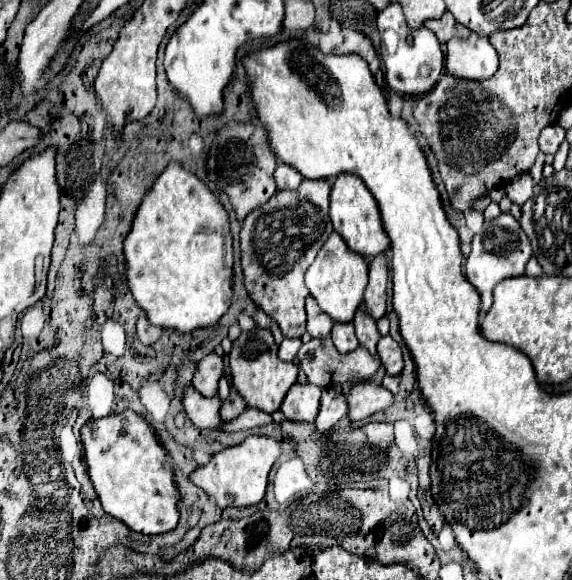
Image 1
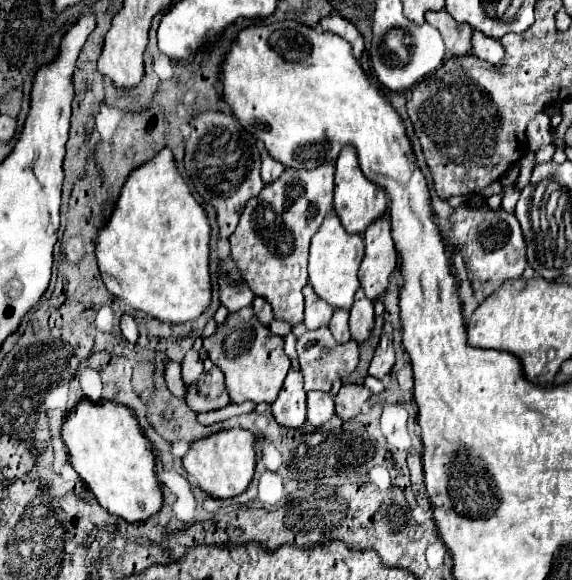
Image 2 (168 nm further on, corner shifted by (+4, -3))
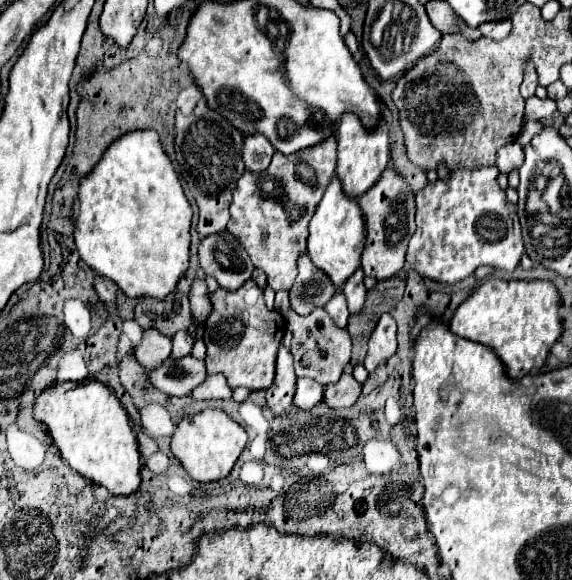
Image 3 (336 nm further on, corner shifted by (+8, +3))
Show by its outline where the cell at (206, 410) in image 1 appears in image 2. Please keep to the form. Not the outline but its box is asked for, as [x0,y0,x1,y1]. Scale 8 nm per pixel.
[164,360,186,398]

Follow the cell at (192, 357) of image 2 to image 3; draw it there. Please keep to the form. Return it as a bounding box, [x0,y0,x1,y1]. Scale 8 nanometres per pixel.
[172,332,194,360]

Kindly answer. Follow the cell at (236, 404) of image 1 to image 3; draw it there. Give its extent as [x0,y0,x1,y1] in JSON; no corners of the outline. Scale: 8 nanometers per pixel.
[150,356,208,398]

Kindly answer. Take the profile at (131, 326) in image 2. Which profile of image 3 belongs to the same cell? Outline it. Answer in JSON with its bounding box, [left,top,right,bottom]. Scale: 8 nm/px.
[96,278,118,312]

